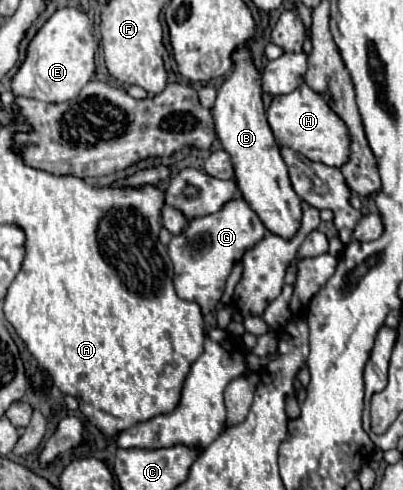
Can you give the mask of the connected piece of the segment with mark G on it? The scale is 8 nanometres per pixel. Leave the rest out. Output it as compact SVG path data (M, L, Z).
M241 197L225 203L215 215L191 219L187 231L183 231L183 235L171 237L169 243L169 257L175 267L175 289L179 297L195 301L201 305L203 313L211 313L223 295L225 281L235 261L239 261L247 249L255 247L265 233L267 229Z

